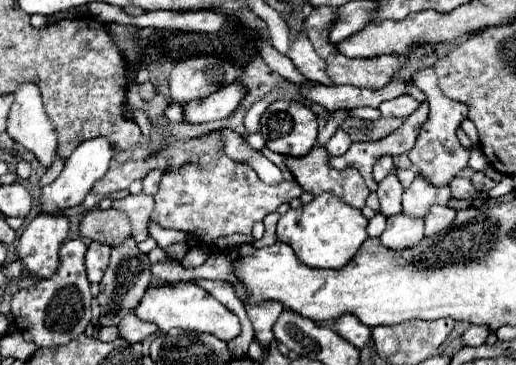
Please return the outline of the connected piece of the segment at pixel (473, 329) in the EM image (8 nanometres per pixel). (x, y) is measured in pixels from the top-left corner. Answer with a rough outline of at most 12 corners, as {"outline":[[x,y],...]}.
{"outline":[[470,325],[462,341],[468,347],[484,345],[488,325]]}

